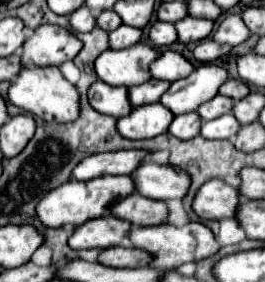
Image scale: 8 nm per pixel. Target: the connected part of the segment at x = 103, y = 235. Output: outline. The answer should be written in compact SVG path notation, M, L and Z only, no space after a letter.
M113 215L89 219L87 223L79 225L73 235L69 237L71 249L107 249L119 245L123 235L127 235L127 227L131 223L115 219Z

